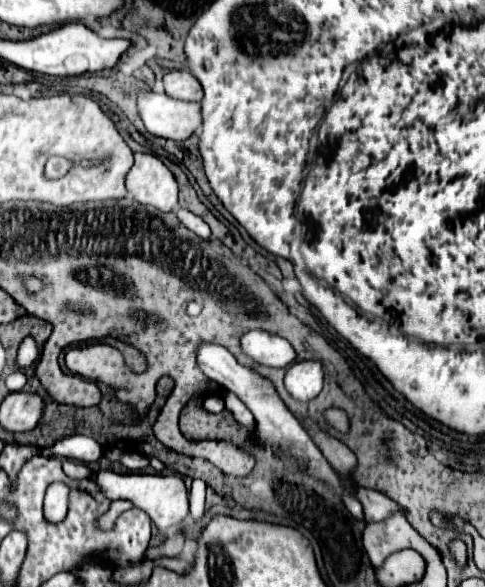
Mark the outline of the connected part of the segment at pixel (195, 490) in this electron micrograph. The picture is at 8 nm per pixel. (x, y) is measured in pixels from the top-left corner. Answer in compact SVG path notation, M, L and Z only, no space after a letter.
M194 480L190 488L190 516L194 522L200 522L204 516L204 494L206 484L202 480Z

